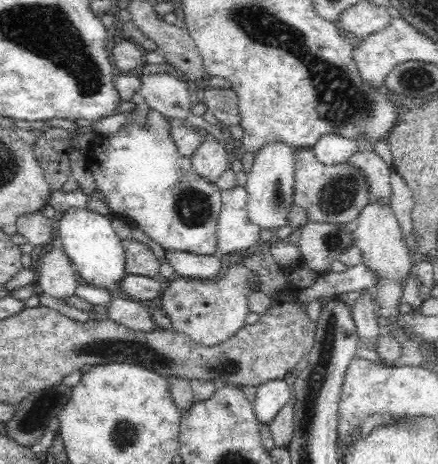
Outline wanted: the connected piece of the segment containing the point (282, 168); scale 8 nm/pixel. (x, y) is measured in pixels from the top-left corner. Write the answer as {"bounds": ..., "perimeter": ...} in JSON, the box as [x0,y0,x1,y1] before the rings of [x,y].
{"bounds":[247,141,295,231],"perimeter":[[[272,141],[263,145],[254,155],[253,166],[247,175],[247,216],[251,223],[260,225],[262,229],[276,231],[286,225],[286,217],[292,205],[295,159],[294,148],[283,141]]]}

